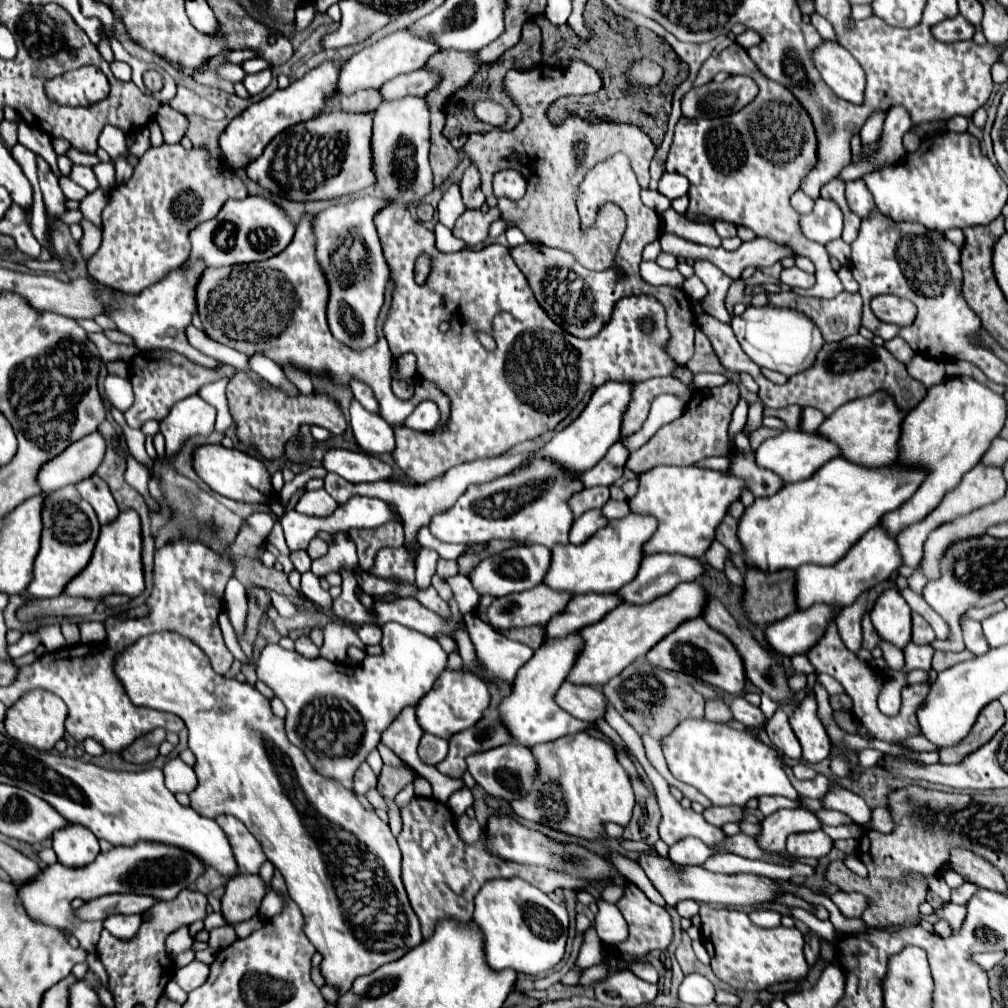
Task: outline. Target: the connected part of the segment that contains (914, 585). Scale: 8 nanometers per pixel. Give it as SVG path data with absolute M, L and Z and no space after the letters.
M918 566L916 570L914 570L914 574L908 578L908 586L914 590L914 592L922 592L922 588L924 588L924 584L928 582L928 578L926 578L926 574L922 572L922 568Z

